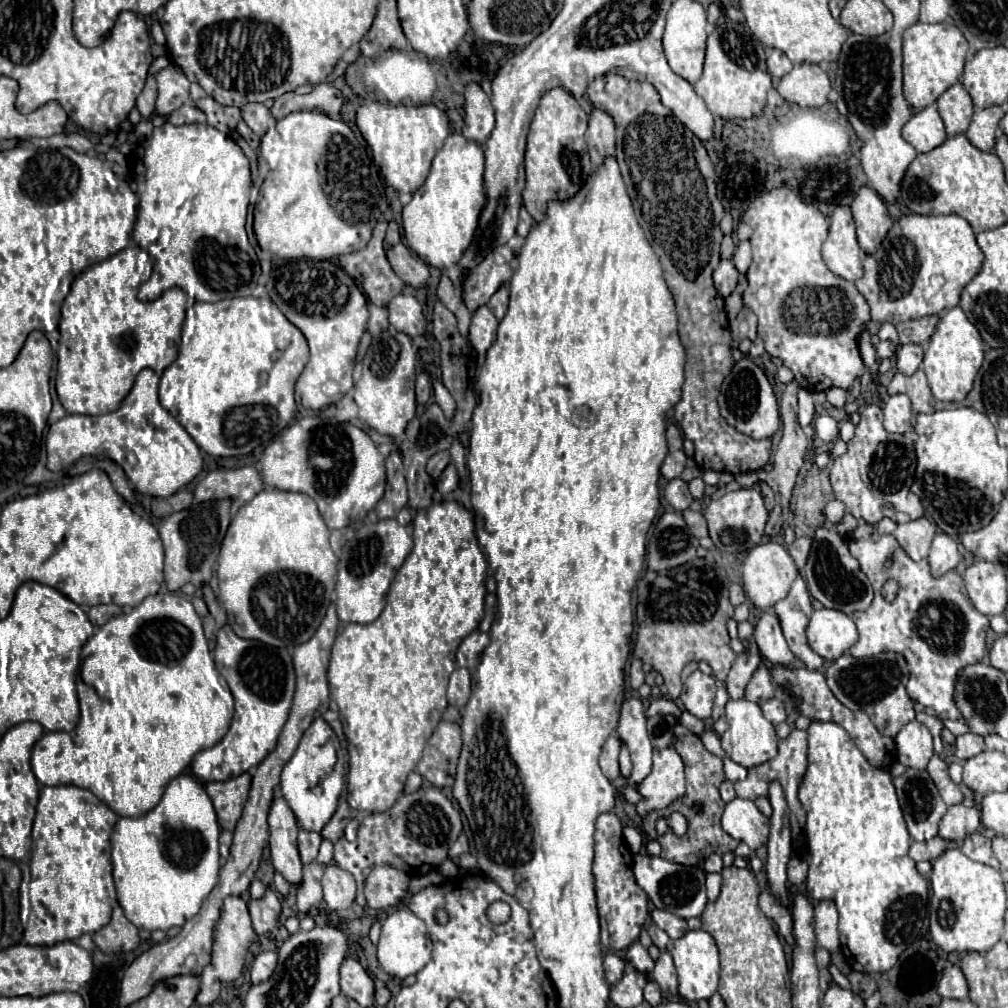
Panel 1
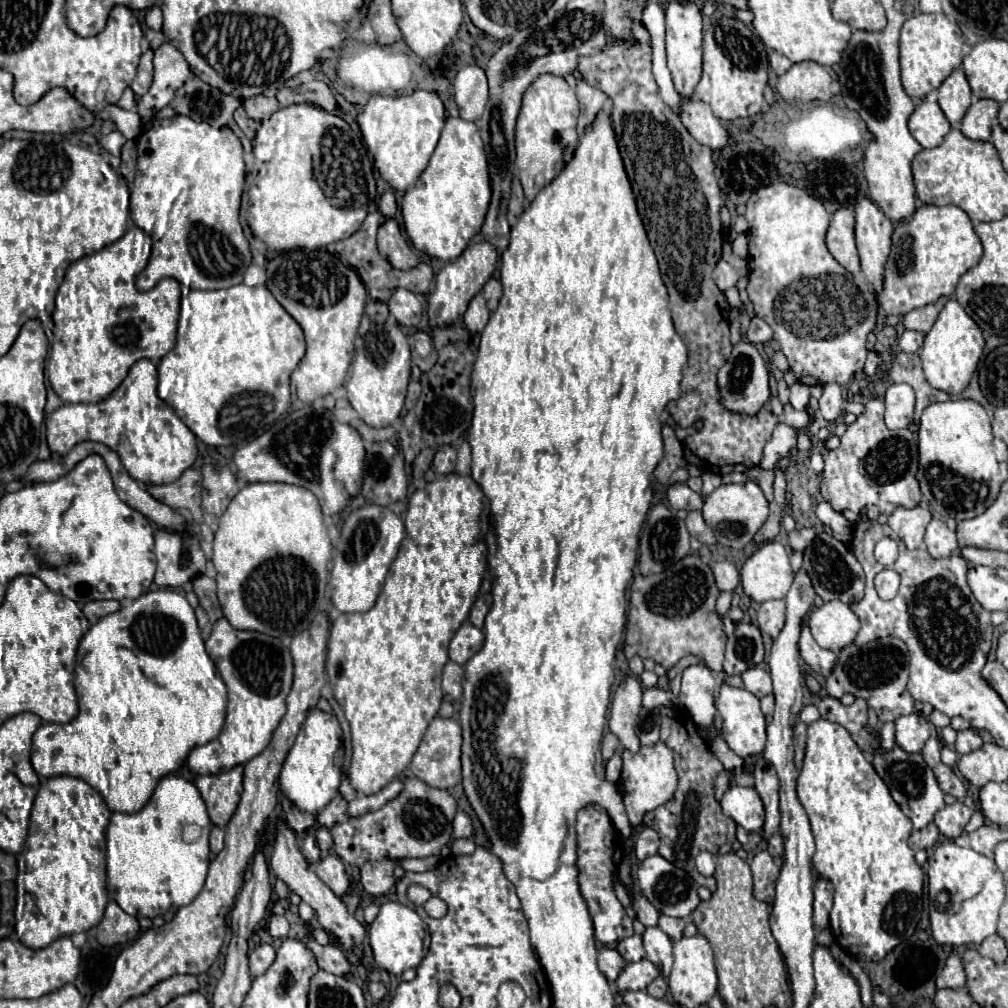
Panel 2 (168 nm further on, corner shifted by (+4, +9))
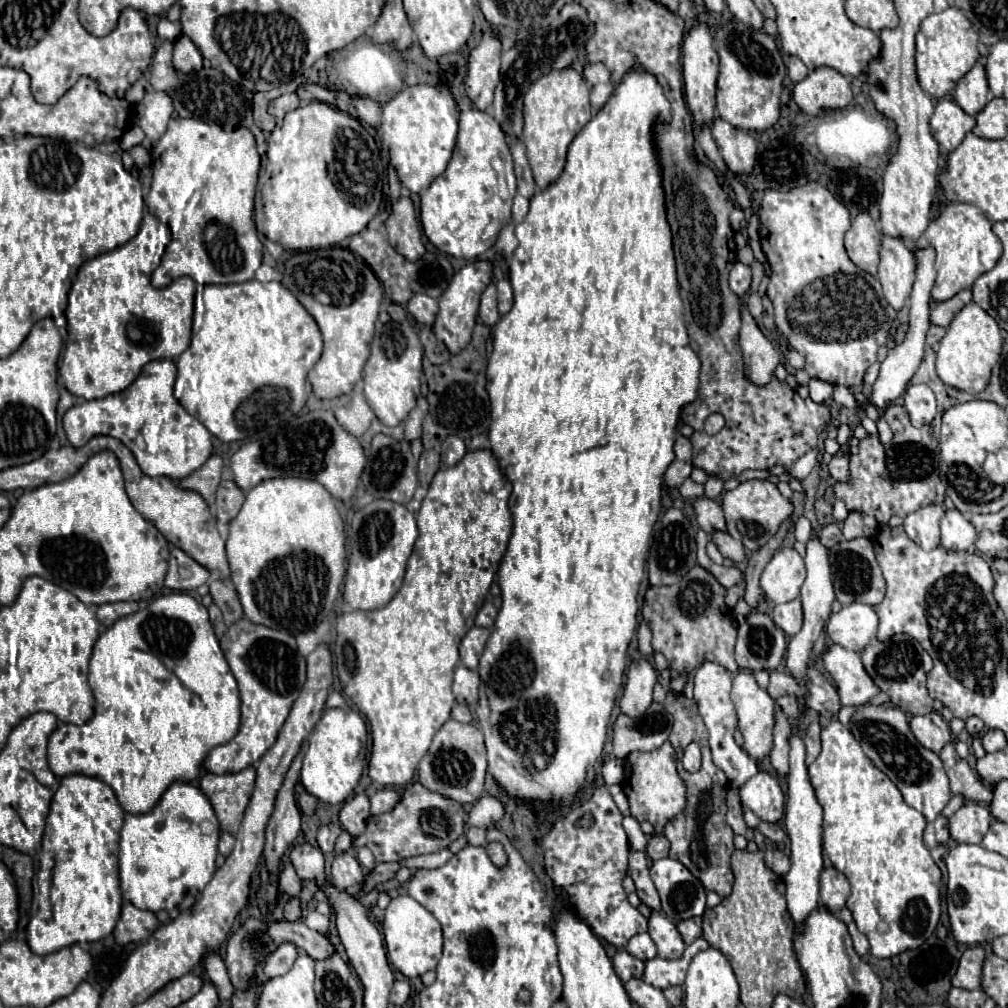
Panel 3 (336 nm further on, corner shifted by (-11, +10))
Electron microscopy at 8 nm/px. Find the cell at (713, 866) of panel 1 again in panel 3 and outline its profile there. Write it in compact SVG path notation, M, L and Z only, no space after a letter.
M731 787L727 793L727 823L735 833L735 849L745 849L747 839L745 839L745 821L743 821L743 811L741 811L741 801L739 801L739 789Z

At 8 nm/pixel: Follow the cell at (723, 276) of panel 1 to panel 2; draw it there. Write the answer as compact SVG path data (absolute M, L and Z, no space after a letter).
M720 260L720 262L716 264L716 270L714 270L714 282L716 282L716 286L724 292L724 290L736 286L736 282L738 282L738 272L736 272L726 260Z

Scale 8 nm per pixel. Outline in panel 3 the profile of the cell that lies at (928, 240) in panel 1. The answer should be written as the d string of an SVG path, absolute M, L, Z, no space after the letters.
M949 203L941 209L941 215L929 223L927 231L919 237L915 247L933 247L937 251L935 269L937 281L931 291L933 301L947 301L963 289L971 289L975 279L995 267L1003 253L999 237L991 231L991 221L985 213L971 203Z

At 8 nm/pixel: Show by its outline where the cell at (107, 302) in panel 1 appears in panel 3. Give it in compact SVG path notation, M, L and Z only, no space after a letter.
M145 215L139 233L125 245L103 253L79 267L77 279L69 291L69 305L65 309L67 333L62 361L58 367L58 384L81 399L101 399L111 393L127 389L141 367L153 359L175 359L191 343L195 281L179 277L171 285L157 289L151 285L151 273L159 266L163 251L171 241L171 231L153 215Z

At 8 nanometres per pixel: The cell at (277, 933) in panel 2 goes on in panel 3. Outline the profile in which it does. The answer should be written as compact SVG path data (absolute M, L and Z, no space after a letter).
M291 897L289 899L289 905L285 907L285 919L287 921L297 921L301 919L301 903L297 897Z

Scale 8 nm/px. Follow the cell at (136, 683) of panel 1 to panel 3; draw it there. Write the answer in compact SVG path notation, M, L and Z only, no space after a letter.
M187 593L161 595L147 609L115 621L93 647L89 685L95 699L93 719L85 725L59 723L49 737L48 765L57 777L83 773L105 781L127 813L149 813L171 783L195 781L207 753L231 741L239 729L237 681L219 649L207 609Z

